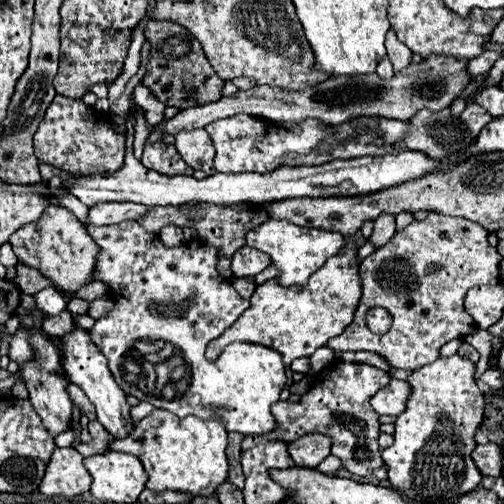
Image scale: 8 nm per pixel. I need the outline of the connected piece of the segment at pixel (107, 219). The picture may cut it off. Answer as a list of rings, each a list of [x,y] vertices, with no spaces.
[[[105,203],[105,205],[93,205],[87,213],[87,221],[93,225],[113,225],[127,219],[141,219],[147,215],[149,209],[145,205],[117,205],[117,203]]]

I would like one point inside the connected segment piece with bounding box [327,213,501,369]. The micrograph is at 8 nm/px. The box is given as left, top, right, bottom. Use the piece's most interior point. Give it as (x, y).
(421, 276)

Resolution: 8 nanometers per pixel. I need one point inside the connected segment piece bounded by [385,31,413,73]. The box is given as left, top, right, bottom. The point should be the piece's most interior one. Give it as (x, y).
(400, 55)

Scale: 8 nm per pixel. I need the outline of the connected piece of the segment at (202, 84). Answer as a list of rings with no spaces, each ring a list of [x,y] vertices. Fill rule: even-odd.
[[[149,21],[145,27],[145,37],[151,41],[153,49],[147,67],[147,77],[143,83],[159,97],[159,101],[163,101],[167,107],[187,109],[195,105],[213,103],[223,97],[225,81],[217,77],[205,57],[205,51],[201,49],[201,43],[187,29],[181,29],[181,25],[173,21]],[[189,85],[197,89],[197,97],[185,93]]]

